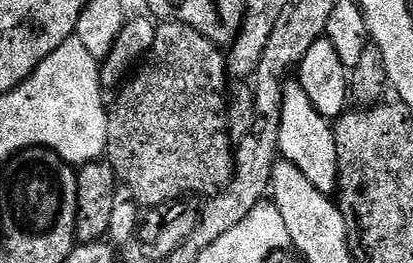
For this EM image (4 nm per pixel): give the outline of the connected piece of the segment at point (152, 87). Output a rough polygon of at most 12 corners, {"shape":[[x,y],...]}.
{"shape":[[163,21],[107,112],[147,209],[235,172],[224,52]]}

